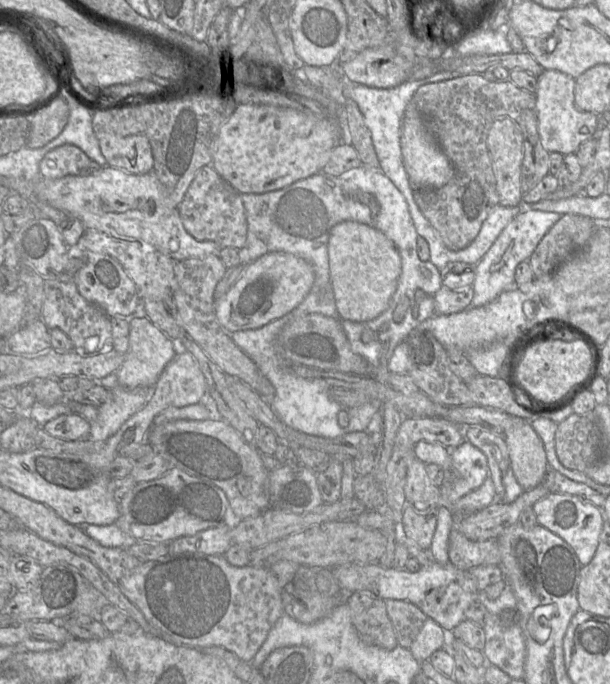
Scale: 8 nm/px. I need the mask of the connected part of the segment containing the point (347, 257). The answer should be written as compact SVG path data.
M355 221L341 222L330 232L328 256L339 319L365 322L387 309L401 274L401 257L393 242L381 231Z

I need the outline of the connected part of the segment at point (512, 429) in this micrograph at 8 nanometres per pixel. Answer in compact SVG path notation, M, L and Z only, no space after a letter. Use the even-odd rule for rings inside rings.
M511 417L503 432L510 458L510 467L524 491L541 484L549 468L544 445L531 422Z

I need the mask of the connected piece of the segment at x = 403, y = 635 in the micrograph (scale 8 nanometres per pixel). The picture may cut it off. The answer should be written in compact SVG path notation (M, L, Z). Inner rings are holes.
M387 599L385 604L398 645L409 649L428 619L427 615L416 605L407 601Z

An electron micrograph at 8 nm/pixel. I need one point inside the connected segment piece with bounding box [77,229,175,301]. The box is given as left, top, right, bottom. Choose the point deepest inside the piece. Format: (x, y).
(152, 272)

